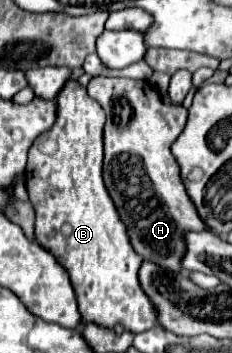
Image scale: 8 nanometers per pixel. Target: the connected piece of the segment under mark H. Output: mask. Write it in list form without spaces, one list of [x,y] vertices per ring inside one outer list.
[[[93,77],[87,93],[107,113],[103,181],[127,227],[131,247],[143,261],[179,273],[187,251],[185,235],[189,231],[209,231],[187,195],[179,163],[169,149],[185,127],[187,109],[183,105],[165,105],[149,81]]]

